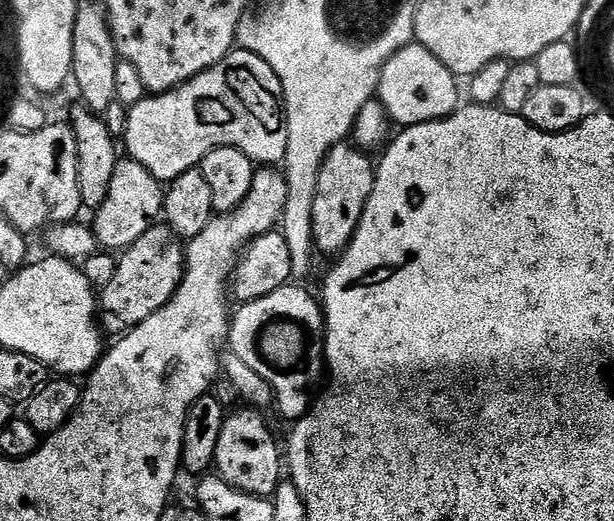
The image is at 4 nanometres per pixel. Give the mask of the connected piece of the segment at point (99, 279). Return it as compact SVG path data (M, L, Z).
M157 222L129 248L119 253L117 262L111 251L98 250L82 262L85 278L98 292L98 323L105 333L123 334L146 322L162 306L166 306L184 277L186 248L167 223Z

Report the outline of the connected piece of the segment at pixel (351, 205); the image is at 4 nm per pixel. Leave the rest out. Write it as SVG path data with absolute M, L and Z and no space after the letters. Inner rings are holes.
M352 142L335 144L320 163L318 190L314 194L314 238L317 253L325 252L331 258L339 257L347 248L360 225L366 202L374 190L376 164L365 149Z

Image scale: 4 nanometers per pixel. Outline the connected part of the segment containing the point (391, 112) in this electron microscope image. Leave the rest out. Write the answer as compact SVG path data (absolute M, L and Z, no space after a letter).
M415 42L407 44L388 59L384 64L384 69L380 71L380 86L378 89L378 99L384 106L384 111L393 125L407 126L409 124L425 124L431 120L441 120L443 116L448 116L455 112L462 104L462 88L458 85L458 77L449 68L442 66L430 50L423 48L421 44Z

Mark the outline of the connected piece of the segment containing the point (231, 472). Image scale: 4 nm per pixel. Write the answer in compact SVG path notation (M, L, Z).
M250 408L232 410L225 415L222 434L218 434L218 450L216 451L215 471L232 488L249 492L251 496L271 498L276 494L276 488L282 482L282 448L276 445L268 424L259 411Z

